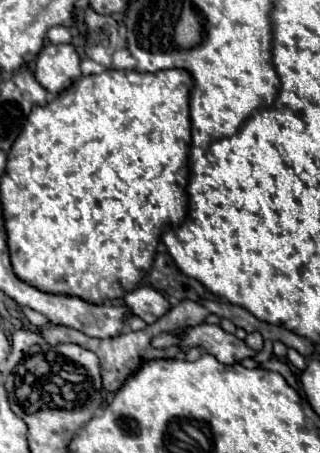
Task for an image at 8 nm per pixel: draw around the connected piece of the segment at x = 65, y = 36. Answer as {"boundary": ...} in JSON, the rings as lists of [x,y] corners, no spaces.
{"boundary":[[[51,27],[49,33],[47,33],[47,39],[53,43],[53,45],[65,45],[65,43],[71,43],[71,31],[67,27]]]}

